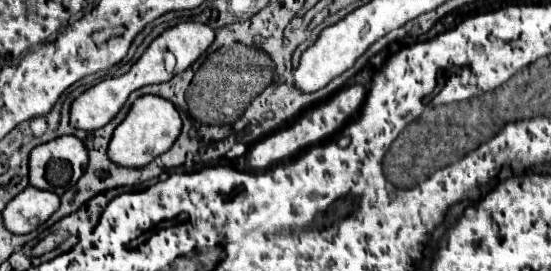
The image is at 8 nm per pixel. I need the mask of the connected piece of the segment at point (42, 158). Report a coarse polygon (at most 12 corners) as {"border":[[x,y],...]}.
{"border":[[60,136],[30,152],[30,184],[64,194],[88,166],[88,148]]}

